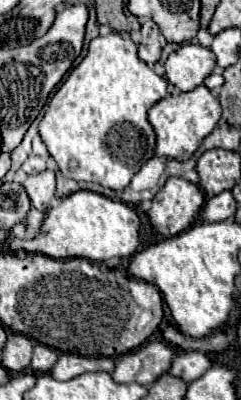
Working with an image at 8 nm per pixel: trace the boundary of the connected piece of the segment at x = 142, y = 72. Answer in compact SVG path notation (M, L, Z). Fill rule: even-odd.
M119 32L97 36L89 42L87 56L51 98L47 112L39 122L39 134L59 170L67 178L97 182L111 190L123 190L129 186L133 174L155 154L155 132L147 120L147 112L155 102L163 100L165 96L167 82L139 60L137 46L131 38Z

